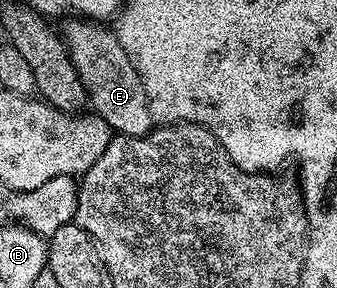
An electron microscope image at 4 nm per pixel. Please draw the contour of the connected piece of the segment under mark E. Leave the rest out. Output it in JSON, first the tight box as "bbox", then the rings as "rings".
{"bbox":[63,19,155,136],"rings":[[[69,19],[64,21],[66,24],[65,32],[63,28],[63,39],[65,47],[69,50],[71,62],[83,82],[85,94],[91,108],[93,104],[92,111],[96,113],[96,115],[102,116],[102,118],[109,123],[109,127],[113,129],[114,133],[122,136],[146,136],[146,134],[152,132],[155,127],[155,121],[151,114],[147,90],[143,90],[143,82],[139,78],[139,74],[135,70],[131,58],[127,58],[127,50],[123,50],[123,46],[119,46],[116,35],[114,35],[110,29],[109,32],[105,29],[108,27],[98,26],[88,19]]]}

